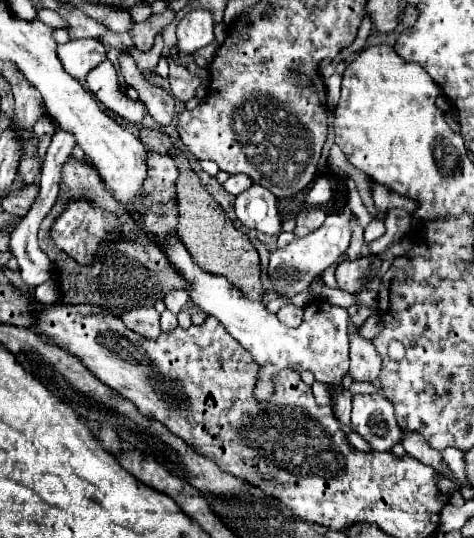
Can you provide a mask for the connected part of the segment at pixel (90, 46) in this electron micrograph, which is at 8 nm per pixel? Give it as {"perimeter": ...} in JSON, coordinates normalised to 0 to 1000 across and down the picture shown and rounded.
{"perimeter":[[[198,71],[148,74],[122,86],[122,108],[148,141],[177,149],[190,126],[203,126],[215,112],[224,112],[224,89],[211,74]]]}

